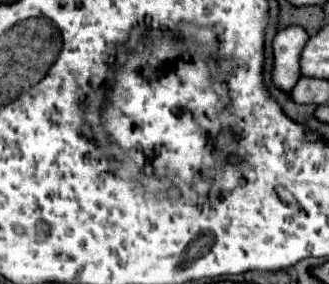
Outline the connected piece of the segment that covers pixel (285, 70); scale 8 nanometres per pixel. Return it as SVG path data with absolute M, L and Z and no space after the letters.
M301 27L281 29L273 39L271 81L277 89L289 91L299 81L299 53L309 35Z

